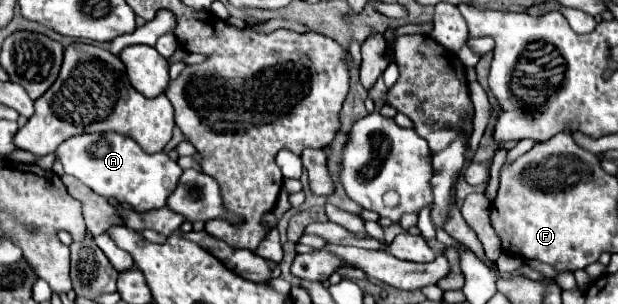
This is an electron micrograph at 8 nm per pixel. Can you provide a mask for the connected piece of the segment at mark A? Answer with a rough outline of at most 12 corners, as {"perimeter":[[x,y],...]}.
{"perimeter":[[117,132],[73,136],[65,174],[137,212],[163,208],[183,174]]}

